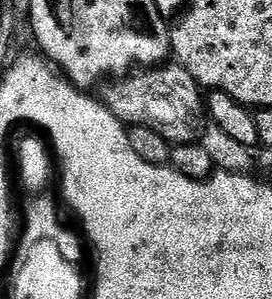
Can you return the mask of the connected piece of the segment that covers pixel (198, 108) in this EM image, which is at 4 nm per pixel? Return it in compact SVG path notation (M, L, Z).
M169 61L156 69L138 70L136 73L130 73L110 82L105 89L103 102L119 122L129 127L150 127L155 129L155 133L159 133L159 137L163 137L170 145L198 142L203 130L201 118L204 120L207 115L207 103L203 98L203 88L195 81L195 77L191 77L191 73L187 73L187 69L181 66L180 63Z

